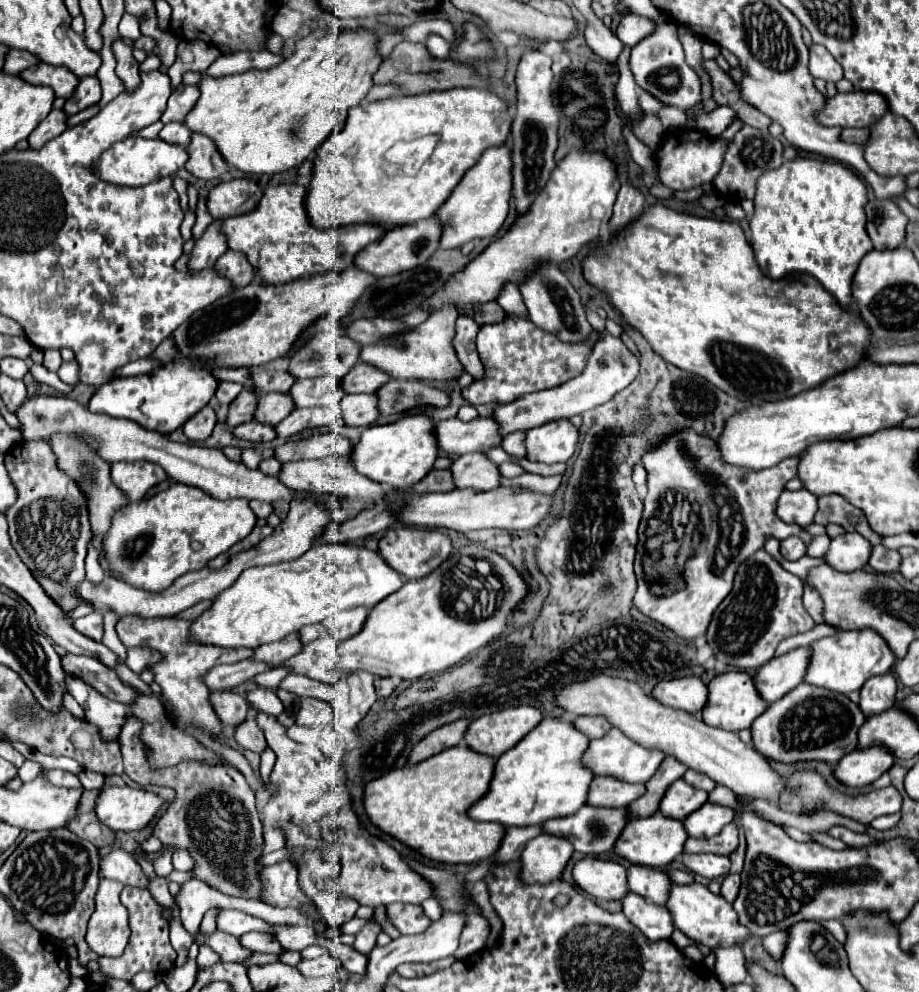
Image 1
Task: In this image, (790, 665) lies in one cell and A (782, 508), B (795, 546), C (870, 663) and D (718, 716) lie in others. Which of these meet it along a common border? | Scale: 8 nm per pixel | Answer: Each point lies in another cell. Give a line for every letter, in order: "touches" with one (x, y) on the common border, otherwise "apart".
A: apart
B: apart
C: touches (809, 663)
D: touches (758, 691)

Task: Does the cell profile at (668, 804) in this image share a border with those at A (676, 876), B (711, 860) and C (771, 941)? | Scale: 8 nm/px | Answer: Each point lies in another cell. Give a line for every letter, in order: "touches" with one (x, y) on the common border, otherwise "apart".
A: apart
B: apart
C: apart

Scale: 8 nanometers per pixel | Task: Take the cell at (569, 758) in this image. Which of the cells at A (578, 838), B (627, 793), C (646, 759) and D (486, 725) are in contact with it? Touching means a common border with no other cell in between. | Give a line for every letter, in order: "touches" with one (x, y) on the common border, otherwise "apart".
A: touches (565, 815)
B: touches (588, 789)
C: touches (582, 760)
D: touches (521, 738)

